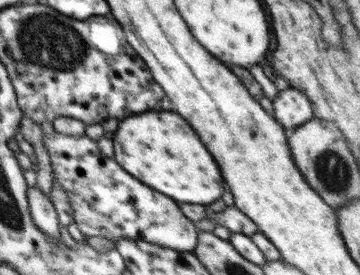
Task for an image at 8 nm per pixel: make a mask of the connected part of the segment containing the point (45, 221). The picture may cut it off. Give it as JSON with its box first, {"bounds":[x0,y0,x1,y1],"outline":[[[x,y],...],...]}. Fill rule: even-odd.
{"bounds":[28,188,61,240],"outline":[[[39,188],[28,189],[28,206],[30,209],[33,223],[44,234],[51,236],[54,240],[61,240],[59,234],[59,219],[55,207],[50,198],[45,195]]]}

